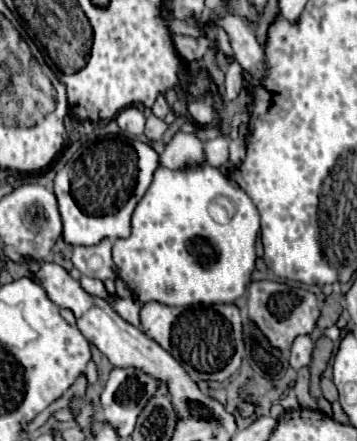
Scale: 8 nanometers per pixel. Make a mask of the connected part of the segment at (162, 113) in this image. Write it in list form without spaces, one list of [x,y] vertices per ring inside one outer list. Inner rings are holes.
[[[160,93],[158,95],[158,97],[151,109],[152,109],[153,114],[156,117],[159,117],[161,119],[164,119],[166,117],[166,115],[170,111],[170,107],[166,101],[165,94]]]

